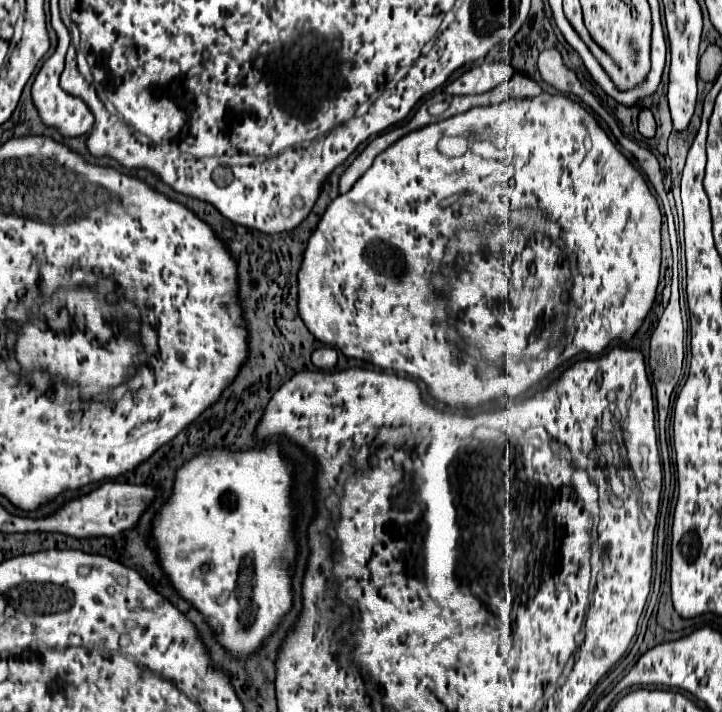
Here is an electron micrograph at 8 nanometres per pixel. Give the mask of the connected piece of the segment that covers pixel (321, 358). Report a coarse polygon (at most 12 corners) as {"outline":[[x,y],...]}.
{"outline":[[329,346],[315,350],[317,368],[335,368],[337,350]]}

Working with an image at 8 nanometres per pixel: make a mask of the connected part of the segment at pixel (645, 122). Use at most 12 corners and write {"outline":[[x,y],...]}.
{"outline":[[649,108],[639,112],[639,132],[645,138],[655,136],[655,118]]}

